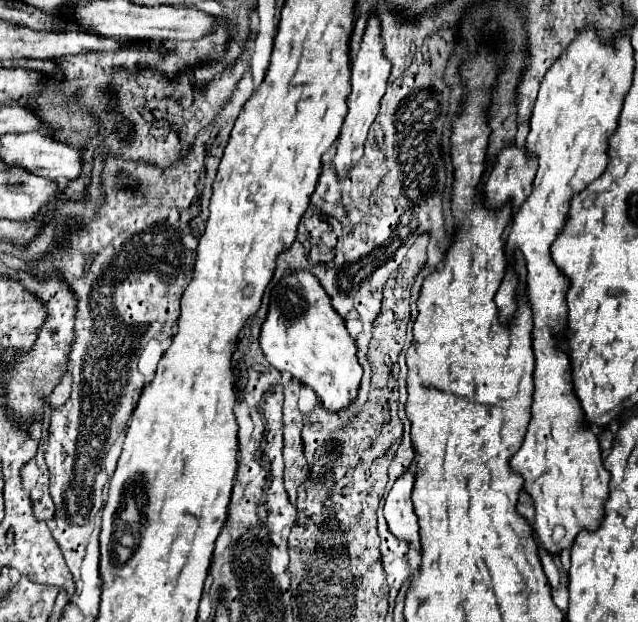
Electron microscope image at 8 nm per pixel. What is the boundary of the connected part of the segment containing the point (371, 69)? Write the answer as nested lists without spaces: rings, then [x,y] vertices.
[[[371,16],[367,30],[365,30],[365,36],[361,40],[361,50],[359,50],[359,54],[353,60],[353,66],[351,66],[351,80],[349,80],[351,82],[351,94],[347,98],[349,112],[345,116],[345,124],[343,124],[339,140],[337,140],[337,154],[335,154],[335,160],[333,160],[339,178],[349,176],[351,168],[363,158],[363,144],[365,144],[369,126],[373,124],[377,110],[379,110],[379,100],[385,94],[385,82],[387,82],[391,68],[389,68],[389,62],[383,56],[383,46],[381,46],[379,36],[381,36],[379,20],[375,16]]]

